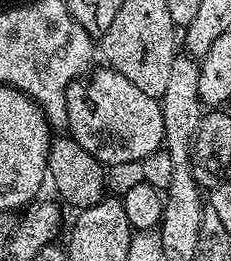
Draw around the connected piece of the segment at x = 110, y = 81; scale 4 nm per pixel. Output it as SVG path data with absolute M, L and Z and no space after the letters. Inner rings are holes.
M110 67L96 68L67 88L66 132L104 166L138 163L163 145L163 112L159 101L145 95L125 75Z

